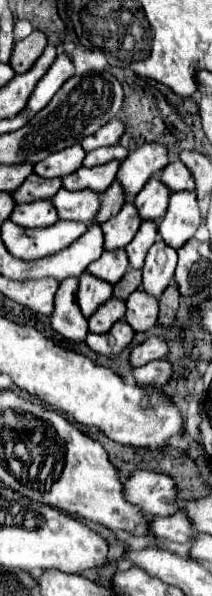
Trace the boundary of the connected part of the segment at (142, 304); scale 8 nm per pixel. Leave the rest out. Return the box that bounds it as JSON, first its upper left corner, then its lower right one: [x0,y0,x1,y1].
[125,289,159,333]

